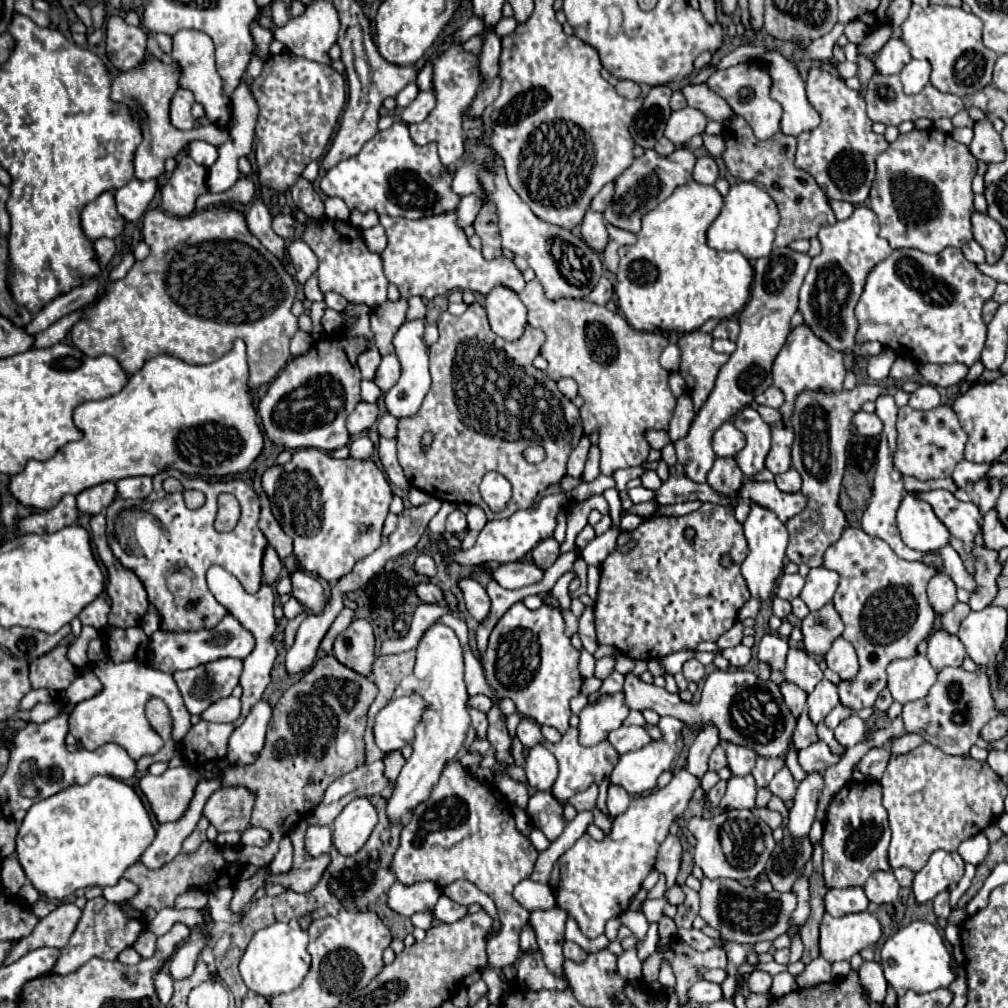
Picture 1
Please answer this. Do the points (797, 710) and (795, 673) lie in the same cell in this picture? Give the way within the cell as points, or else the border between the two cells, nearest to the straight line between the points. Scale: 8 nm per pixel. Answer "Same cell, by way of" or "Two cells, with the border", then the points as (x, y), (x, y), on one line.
Two cells, with the border (786, 681), (789, 681), (791, 684), (798, 685), (798, 687), (800, 689), (803, 689), (807, 694)

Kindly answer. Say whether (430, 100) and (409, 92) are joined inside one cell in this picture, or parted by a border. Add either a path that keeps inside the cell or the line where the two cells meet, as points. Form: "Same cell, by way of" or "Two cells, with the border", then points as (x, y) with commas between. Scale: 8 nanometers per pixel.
Two cells, with the border (398, 110), (408, 107), (419, 95), (419, 92)

